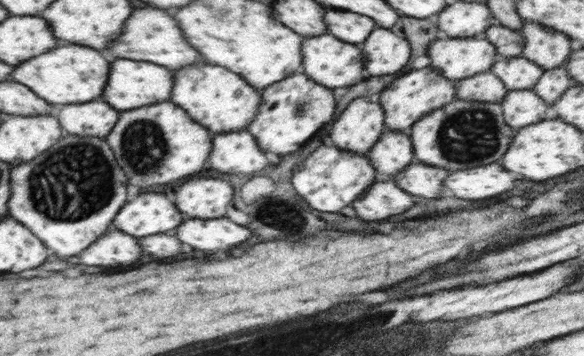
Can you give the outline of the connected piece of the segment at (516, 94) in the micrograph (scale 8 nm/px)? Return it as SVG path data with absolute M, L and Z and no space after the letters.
M528 89L508 90L501 104L505 121L513 127L514 131L544 120L546 109L549 107L533 90Z

